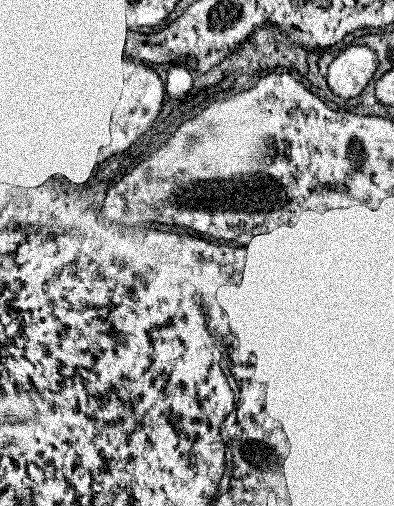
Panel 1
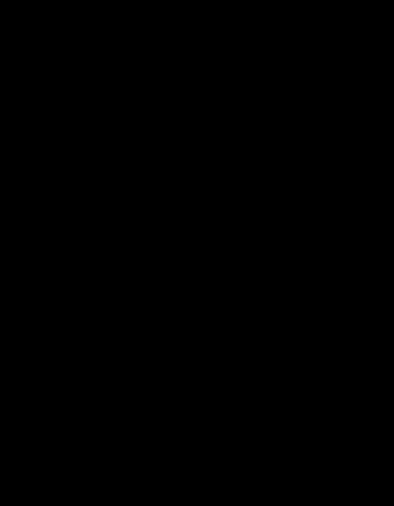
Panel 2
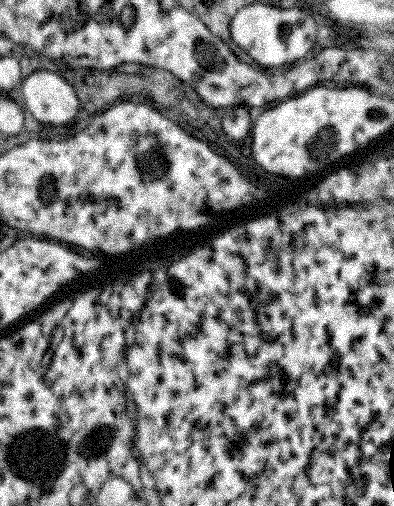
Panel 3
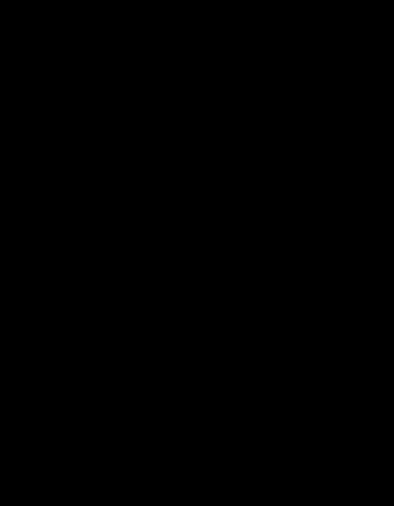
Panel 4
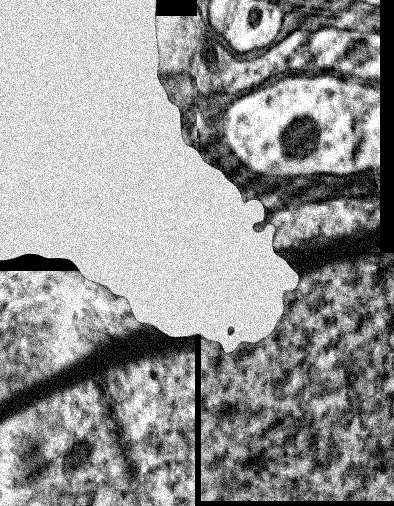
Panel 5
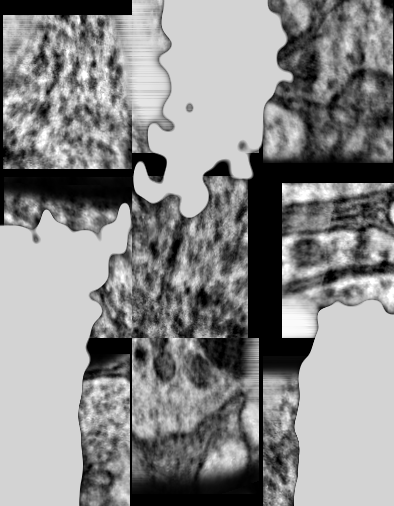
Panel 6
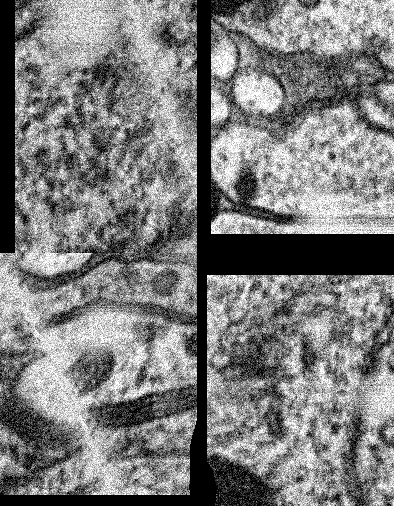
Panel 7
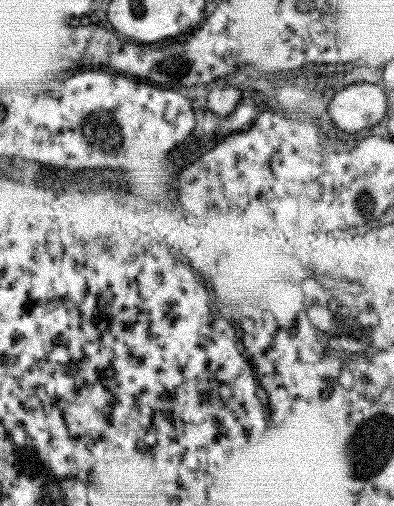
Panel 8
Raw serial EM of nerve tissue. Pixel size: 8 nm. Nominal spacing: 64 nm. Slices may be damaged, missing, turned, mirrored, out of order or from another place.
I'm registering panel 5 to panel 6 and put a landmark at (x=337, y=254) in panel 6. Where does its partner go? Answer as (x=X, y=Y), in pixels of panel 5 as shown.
(x=332, y=54)

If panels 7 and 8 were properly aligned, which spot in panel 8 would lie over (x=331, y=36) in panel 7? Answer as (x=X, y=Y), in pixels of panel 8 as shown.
(x=281, y=43)

